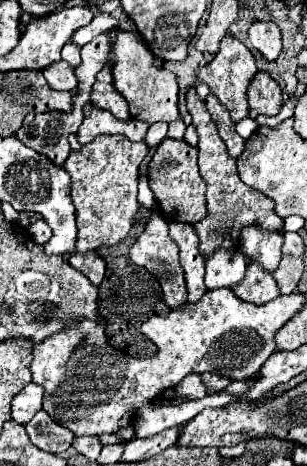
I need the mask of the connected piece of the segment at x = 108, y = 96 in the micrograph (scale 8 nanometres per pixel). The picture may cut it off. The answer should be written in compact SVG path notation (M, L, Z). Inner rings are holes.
M111 61L103 67L103 71L97 75L97 81L93 85L91 103L99 109L105 109L113 113L117 119L129 119L129 107L125 99L121 99L121 93L111 85Z

